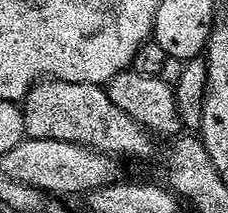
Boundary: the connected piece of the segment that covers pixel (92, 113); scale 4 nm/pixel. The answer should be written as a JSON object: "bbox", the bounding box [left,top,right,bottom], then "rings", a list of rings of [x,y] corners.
{"bbox":[20,77,151,157],"rings":[[[46,77],[30,88],[20,106],[23,129],[29,138],[59,139],[92,147],[95,151],[108,151],[115,157],[146,155],[150,151],[151,132],[132,121],[124,109],[112,105],[105,86]]]}

